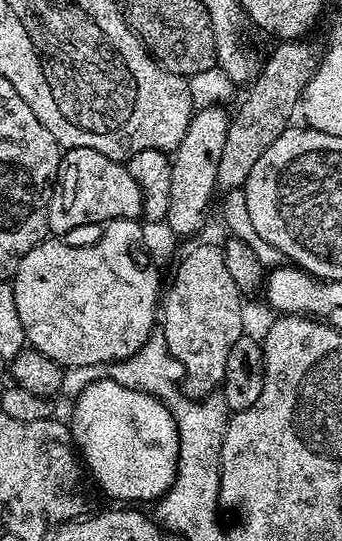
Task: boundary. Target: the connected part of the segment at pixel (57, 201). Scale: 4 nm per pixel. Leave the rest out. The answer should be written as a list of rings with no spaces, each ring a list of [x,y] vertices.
[[[87,148],[63,151],[46,209],[46,222],[51,233],[66,234],[62,232],[74,232],[89,224],[102,226],[112,220],[138,220],[141,216],[142,191],[123,161]]]

